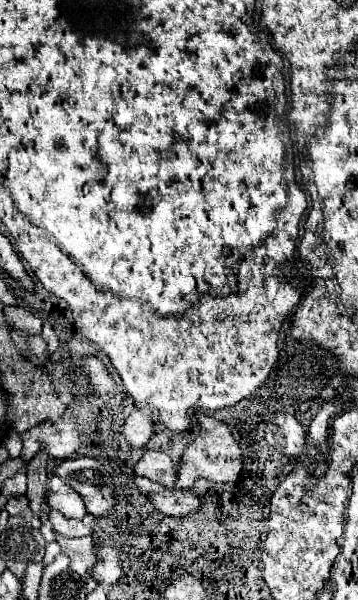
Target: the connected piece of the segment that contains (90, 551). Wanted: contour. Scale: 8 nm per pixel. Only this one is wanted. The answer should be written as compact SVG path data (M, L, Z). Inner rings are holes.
M56 536L62 552L70 558L70 570L78 576L88 576L88 570L96 564L96 550L90 536L82 538L66 538Z

